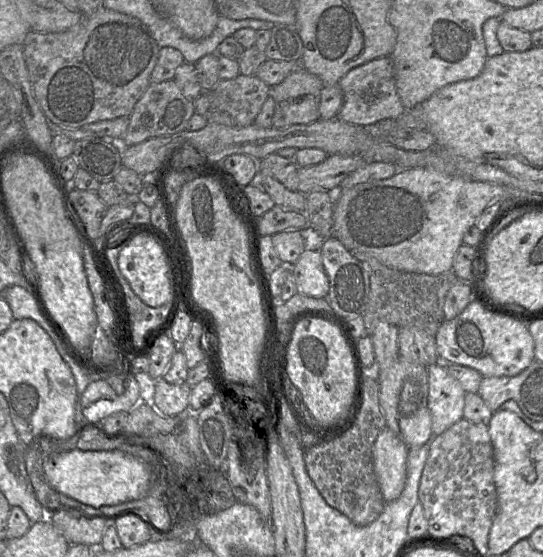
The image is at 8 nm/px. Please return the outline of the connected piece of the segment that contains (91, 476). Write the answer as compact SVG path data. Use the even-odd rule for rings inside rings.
M76 445L71 447L69 451L52 453L43 464L48 483L66 497L92 507L103 507L141 499L150 490L146 467L124 451L82 451Z

